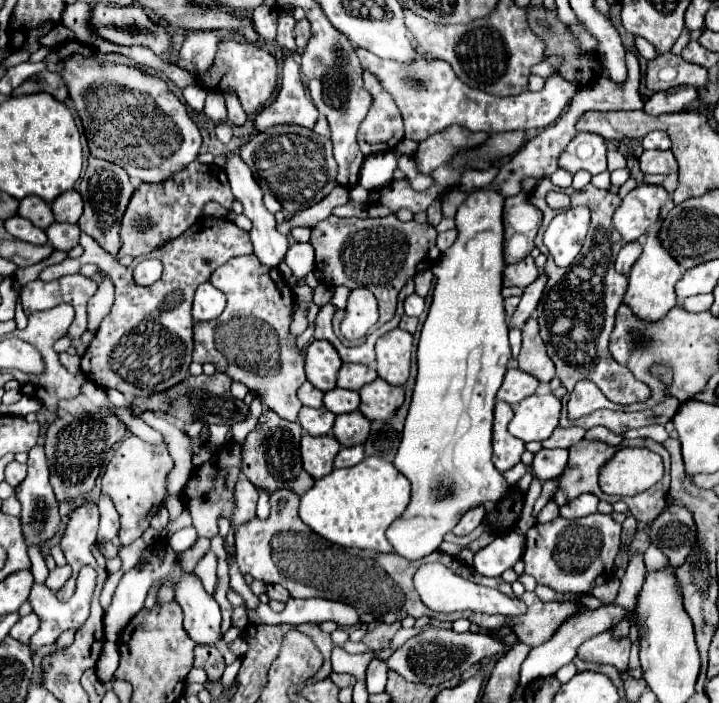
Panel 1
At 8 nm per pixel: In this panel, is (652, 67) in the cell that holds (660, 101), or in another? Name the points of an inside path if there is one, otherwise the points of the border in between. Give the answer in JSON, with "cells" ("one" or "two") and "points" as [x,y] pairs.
{"cells":"two","points":[[655,92],[669,90],[669,88],[674,88],[675,86],[682,85],[694,86],[698,91],[701,92]]}

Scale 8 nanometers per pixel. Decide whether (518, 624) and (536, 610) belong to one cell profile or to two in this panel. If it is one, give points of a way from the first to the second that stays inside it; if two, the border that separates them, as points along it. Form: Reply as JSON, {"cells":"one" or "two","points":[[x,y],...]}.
{"cells":"one","points":[[529,623]]}

